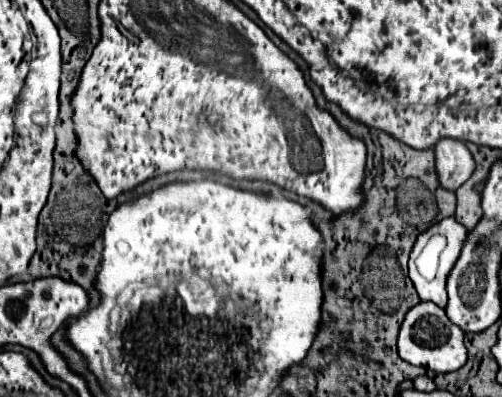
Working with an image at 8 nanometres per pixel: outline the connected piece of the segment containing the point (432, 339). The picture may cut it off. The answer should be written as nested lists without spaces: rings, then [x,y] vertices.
[[[421,301],[407,313],[401,325],[401,331],[399,331],[397,347],[399,347],[401,359],[411,365],[421,365],[435,373],[451,373],[451,371],[461,369],[467,361],[467,349],[463,345],[463,335],[465,333],[449,321],[449,317],[445,315],[441,307],[429,301]]]

